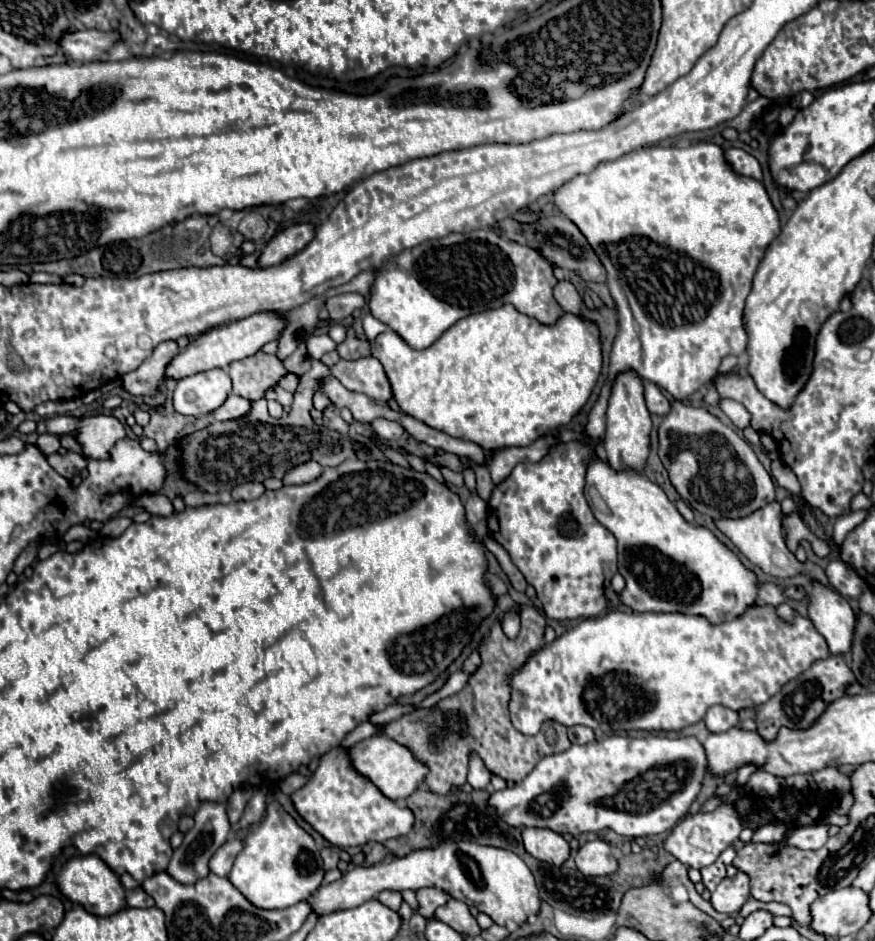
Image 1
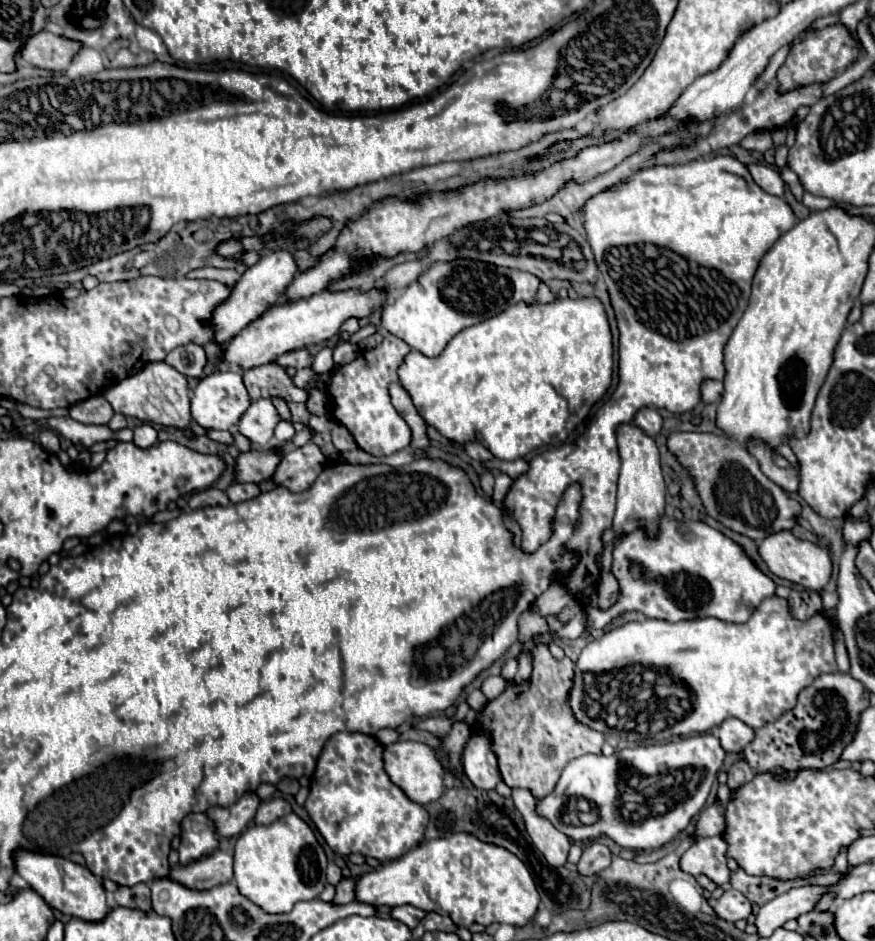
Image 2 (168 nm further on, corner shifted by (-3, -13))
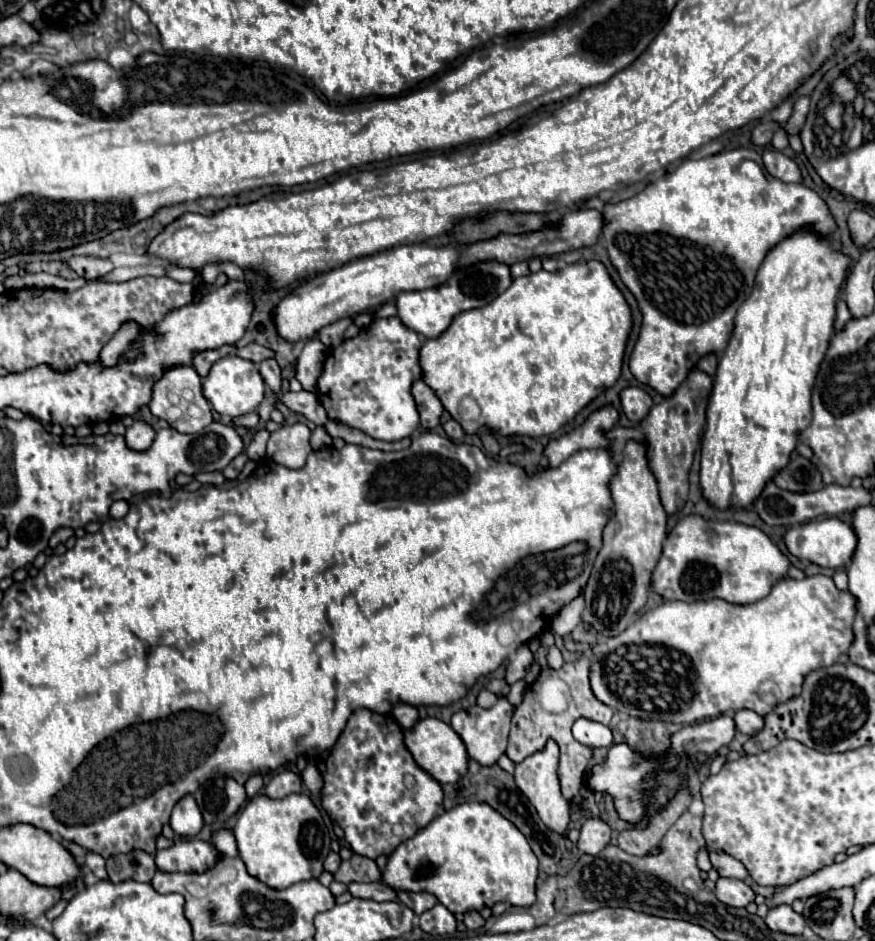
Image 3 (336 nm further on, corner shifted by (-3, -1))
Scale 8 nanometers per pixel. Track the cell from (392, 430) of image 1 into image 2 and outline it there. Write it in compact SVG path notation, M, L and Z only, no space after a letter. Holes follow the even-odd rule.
M382 330L382 334L384 340L380 346L362 350L356 360L336 368L326 388L332 402L332 418L344 424L352 432L358 448L372 456L390 456L406 448L412 440L408 424L400 418L400 414L396 414L388 396L388 384L398 380L396 368L400 366L404 354L410 352L410 346L386 330Z

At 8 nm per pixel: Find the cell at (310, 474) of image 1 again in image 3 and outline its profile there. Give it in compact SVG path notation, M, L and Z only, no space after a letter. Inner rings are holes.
M284 424L270 434L268 458L288 466L300 468L310 452L310 430L304 424Z

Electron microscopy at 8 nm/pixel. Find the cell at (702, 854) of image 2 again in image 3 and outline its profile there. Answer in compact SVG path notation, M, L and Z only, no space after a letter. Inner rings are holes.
M710 852L710 862L712 866L718 870L720 876L730 876L730 878L738 878L738 880L746 880L748 878L748 870L744 868L742 862L738 862L736 858L724 854L724 852Z

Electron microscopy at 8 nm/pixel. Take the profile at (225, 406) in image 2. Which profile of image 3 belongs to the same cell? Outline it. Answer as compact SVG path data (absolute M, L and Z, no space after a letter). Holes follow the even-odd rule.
M226 356L214 362L208 378L204 378L204 396L210 400L214 410L230 418L252 412L264 400L264 390L266 390L266 382L260 376L258 368L250 360L244 360L238 356Z

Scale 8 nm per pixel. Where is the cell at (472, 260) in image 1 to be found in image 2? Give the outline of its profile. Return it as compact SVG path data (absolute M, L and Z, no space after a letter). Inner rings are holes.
M456 258L452 262L430 264L418 280L382 308L382 328L404 340L424 356L438 356L446 344L464 328L480 324L516 302L536 304L540 278L530 272L488 264L482 260Z

